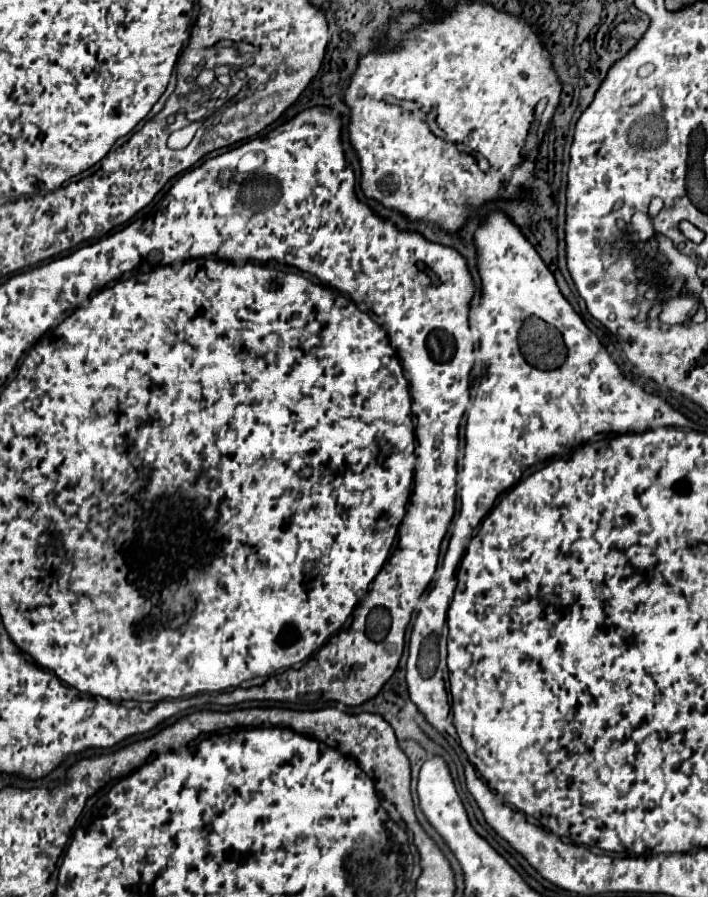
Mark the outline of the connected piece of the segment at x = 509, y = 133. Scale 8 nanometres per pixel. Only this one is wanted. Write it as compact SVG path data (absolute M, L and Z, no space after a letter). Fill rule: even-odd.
M459 3L459 7L441 23L425 23L413 13L403 13L397 23L391 25L389 41L389 49L373 51L359 59L357 73L345 93L345 101L351 107L351 145L361 161L361 189L369 199L377 199L385 207L401 211L409 221L431 221L453 233L465 225L469 205L479 207L483 201L515 197L519 187L525 185L525 179L531 179L531 165L521 163L519 147L533 121L533 109L541 99L547 99L547 107L541 115L541 131L547 127L559 103L561 85L551 69L549 53L541 49L541 41L533 27L523 19L495 11L489 5ZM389 99L417 101L421 107L403 111L401 105L389 103ZM433 107L437 109L439 127L445 133L443 141L431 133L425 121ZM457 143L465 143L471 151L487 157L491 171L483 173L471 155L455 149Z

